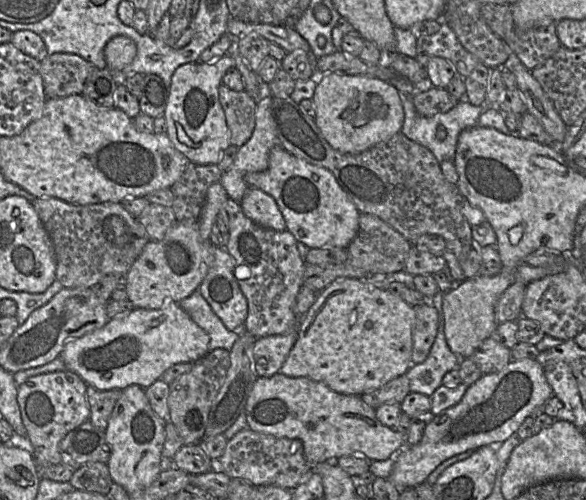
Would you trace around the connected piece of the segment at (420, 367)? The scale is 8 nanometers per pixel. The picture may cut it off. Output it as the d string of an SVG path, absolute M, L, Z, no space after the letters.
M438 311L438 332L426 360L420 364L412 364L405 374L409 379L410 392L431 398L442 385L444 375L453 369L459 369L460 362L461 358L447 344L443 311Z

